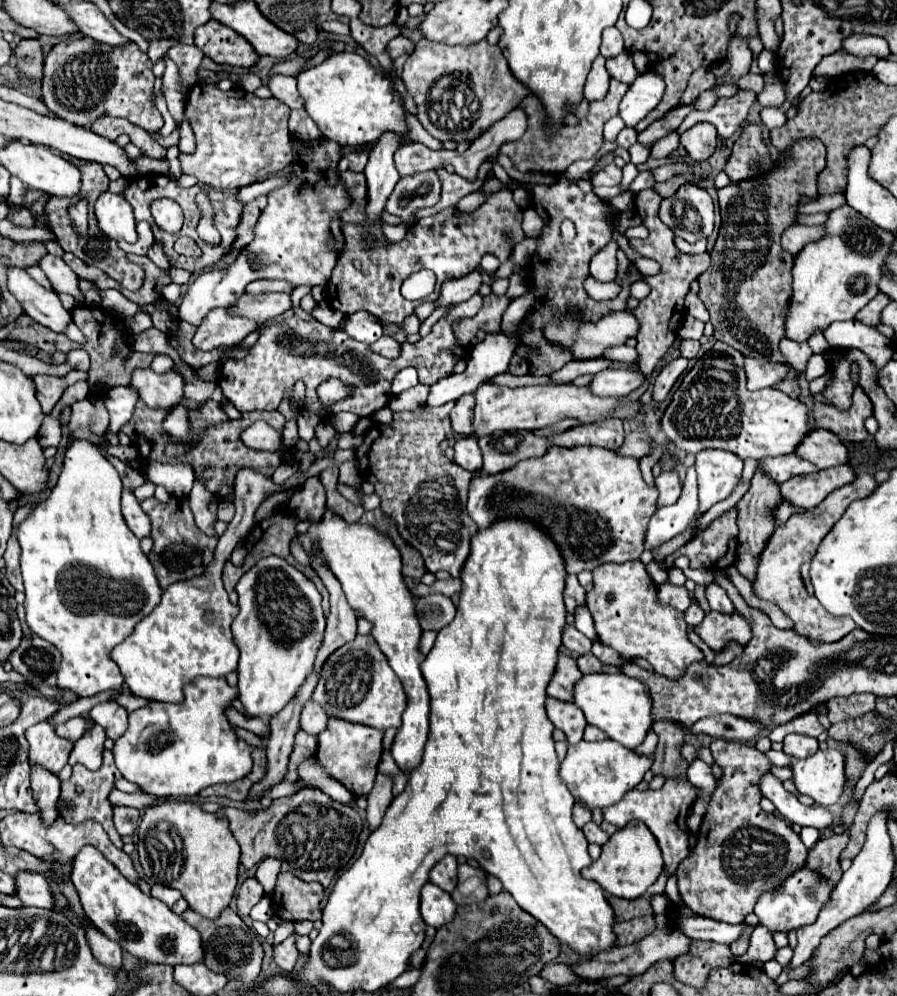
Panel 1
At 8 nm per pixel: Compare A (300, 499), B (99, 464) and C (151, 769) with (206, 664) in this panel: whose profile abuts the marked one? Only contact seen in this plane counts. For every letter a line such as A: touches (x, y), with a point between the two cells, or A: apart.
A: touches (309, 477)
B: touches (128, 636)
C: touches (184, 689)

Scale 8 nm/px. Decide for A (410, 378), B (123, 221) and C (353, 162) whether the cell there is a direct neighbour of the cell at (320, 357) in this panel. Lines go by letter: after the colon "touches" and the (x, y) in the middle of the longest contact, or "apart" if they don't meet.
A: touches (399, 371)
B: apart
C: apart

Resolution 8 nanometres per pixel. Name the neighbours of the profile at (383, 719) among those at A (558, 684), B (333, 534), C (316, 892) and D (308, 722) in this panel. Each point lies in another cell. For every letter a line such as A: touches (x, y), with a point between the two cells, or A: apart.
A: apart
B: touches (395, 674)
C: apart
D: touches (321, 706)

